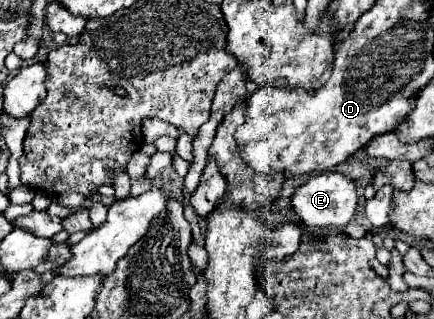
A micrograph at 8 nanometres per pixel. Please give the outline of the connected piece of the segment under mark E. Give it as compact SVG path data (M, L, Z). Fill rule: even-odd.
M322 172L320 176L310 178L292 196L292 208L308 230L346 226L356 212L356 202L358 202L358 194L356 194L354 182L348 176L338 172Z

